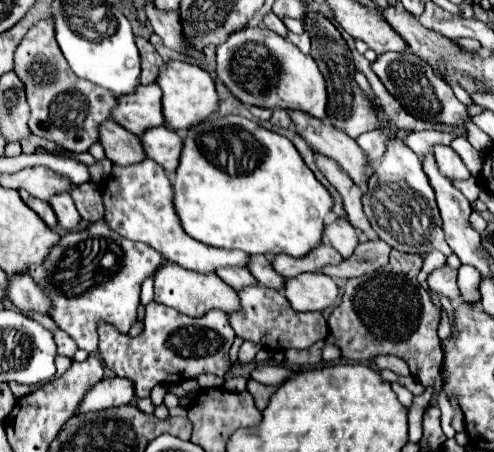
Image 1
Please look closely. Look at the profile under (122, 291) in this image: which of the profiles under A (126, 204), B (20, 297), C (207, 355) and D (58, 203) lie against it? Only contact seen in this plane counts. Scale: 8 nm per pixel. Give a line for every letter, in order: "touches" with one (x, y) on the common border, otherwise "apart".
A: touches (134, 240)
B: touches (42, 290)
C: touches (110, 323)
D: touches (71, 230)

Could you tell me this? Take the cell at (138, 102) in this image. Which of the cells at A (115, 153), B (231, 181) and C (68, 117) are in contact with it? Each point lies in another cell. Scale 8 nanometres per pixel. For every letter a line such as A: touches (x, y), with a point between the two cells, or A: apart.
A: touches (125, 128)
B: apart
C: touches (114, 108)

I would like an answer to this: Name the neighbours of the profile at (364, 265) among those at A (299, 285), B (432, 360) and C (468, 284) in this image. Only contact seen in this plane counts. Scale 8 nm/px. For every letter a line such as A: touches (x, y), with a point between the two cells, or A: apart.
A: touches (330, 277)
B: touches (371, 271)
C: apart

